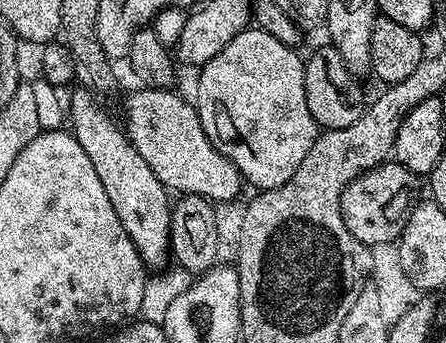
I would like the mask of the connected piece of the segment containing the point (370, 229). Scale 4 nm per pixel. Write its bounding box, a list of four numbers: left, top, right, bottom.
[341,160,419,248]

